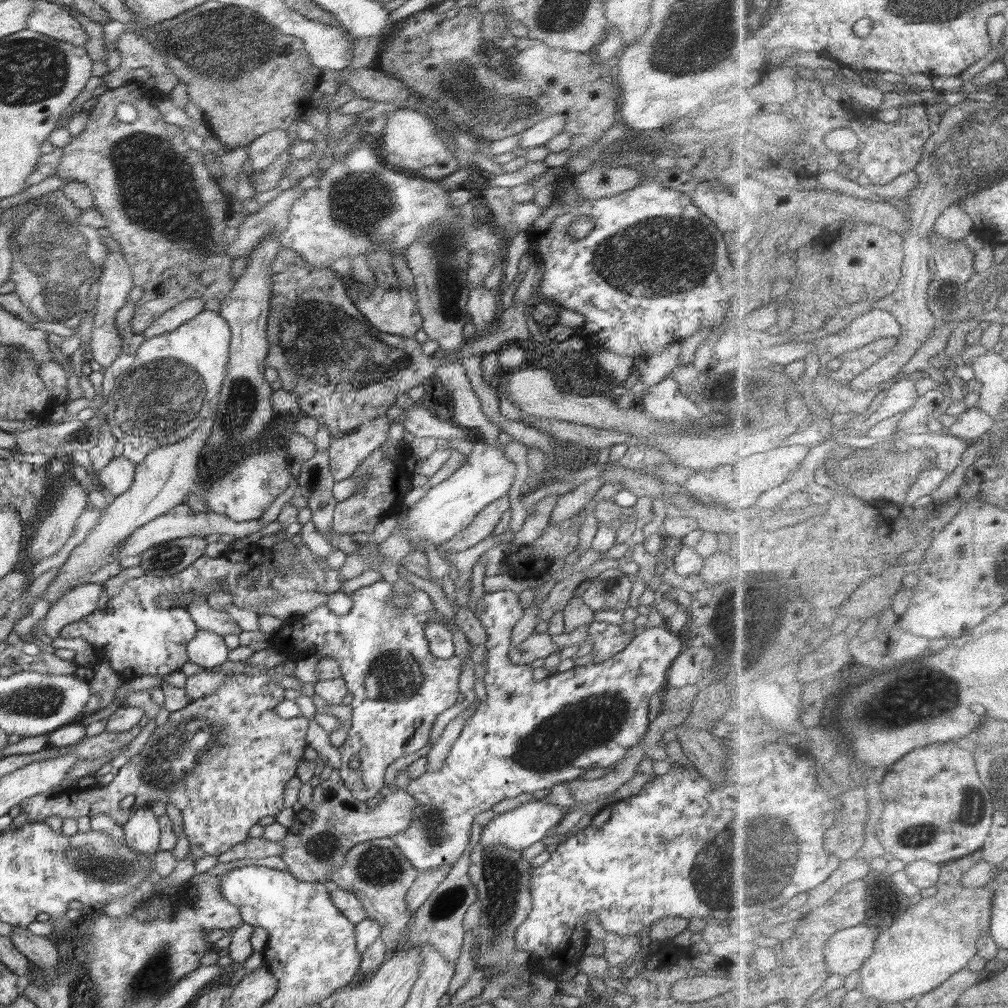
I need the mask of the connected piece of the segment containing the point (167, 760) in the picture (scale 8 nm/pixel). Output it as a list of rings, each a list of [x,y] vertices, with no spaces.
[[[264,669],[259,676],[245,673],[233,674],[212,696],[192,701],[186,708],[176,710],[168,716],[166,724],[157,726],[141,752],[130,756],[130,761],[116,771],[117,776],[109,785],[72,789],[66,793],[46,797],[36,795],[20,801],[21,812],[26,812],[28,822],[44,823],[48,816],[74,818],[106,814],[108,818],[123,826],[128,822],[130,813],[120,812],[120,802],[126,796],[134,796],[132,811],[150,808],[153,802],[174,804],[179,808],[184,820],[184,832],[190,841],[189,854],[194,861],[206,856],[224,854],[233,846],[245,842],[249,831],[261,818],[276,816],[284,808],[283,794],[288,780],[297,776],[297,767],[304,761],[307,745],[308,718],[282,719],[275,709],[285,700],[284,688],[268,675]]]

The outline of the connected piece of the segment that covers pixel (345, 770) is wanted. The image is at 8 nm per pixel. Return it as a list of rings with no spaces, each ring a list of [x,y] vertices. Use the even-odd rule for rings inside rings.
[[[400,568],[398,582],[387,582],[380,578],[378,582],[372,582],[372,588],[368,588],[368,594],[362,594],[364,600],[354,602],[354,616],[338,615],[328,610],[328,606],[320,604],[312,612],[306,612],[300,616],[285,620],[284,624],[272,635],[271,646],[280,648],[286,652],[304,652],[304,656],[310,656],[320,651],[328,658],[333,658],[341,668],[341,677],[344,679],[347,690],[354,695],[352,719],[347,734],[347,740],[341,746],[339,752],[342,756],[340,775],[342,782],[353,797],[360,802],[372,800],[380,791],[386,791],[384,774],[387,768],[400,757],[412,756],[412,753],[425,748],[429,742],[432,723],[447,708],[457,704],[459,692],[460,673],[462,660],[456,654],[452,660],[436,658],[428,648],[425,637],[425,626],[428,619],[442,621],[449,624],[438,610],[434,608],[428,593],[416,588],[407,579],[408,570]],[[406,594],[410,603],[404,607],[394,607],[386,603],[388,596]]]

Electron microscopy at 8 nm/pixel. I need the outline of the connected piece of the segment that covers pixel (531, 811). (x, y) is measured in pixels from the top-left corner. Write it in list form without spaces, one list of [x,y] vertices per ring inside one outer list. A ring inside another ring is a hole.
[[[534,798],[532,802],[523,803],[511,811],[495,815],[492,821],[483,827],[480,844],[482,847],[504,844],[510,849],[523,850],[538,841],[542,841],[542,838],[546,838],[548,830],[557,827],[565,814],[558,805]]]

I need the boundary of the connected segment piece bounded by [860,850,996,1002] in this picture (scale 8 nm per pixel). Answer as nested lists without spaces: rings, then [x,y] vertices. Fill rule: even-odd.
[[[984,850],[974,852],[958,860],[944,862],[942,880],[935,895],[922,898],[912,906],[892,928],[888,928],[882,936],[874,955],[866,961],[860,970],[863,995],[880,1002],[906,1002],[912,998],[919,999],[936,991],[952,976],[968,968],[972,959],[979,957],[978,943],[982,935],[992,932],[994,918],[994,901],[996,901],[996,885],[990,883],[980,888],[966,888],[961,884],[966,874],[984,858]]]

